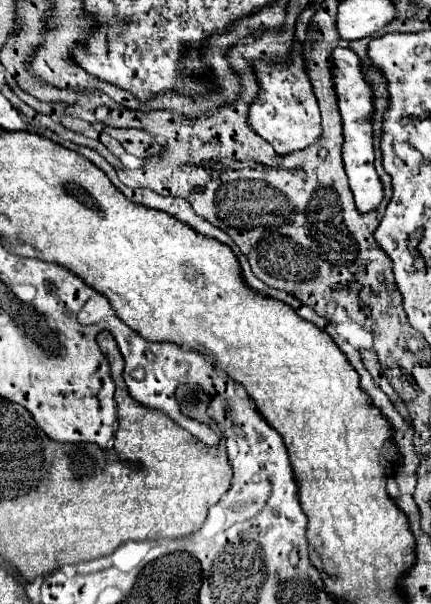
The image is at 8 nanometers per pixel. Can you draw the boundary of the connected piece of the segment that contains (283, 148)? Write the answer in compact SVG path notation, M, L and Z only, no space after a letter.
M295 39L291 65L277 65L277 63L263 63L263 61L255 63L255 73L261 83L261 91L257 101L249 107L249 125L265 141L269 141L279 155L301 151L313 145L317 137L321 137L321 115L317 107L317 97L313 93L299 45L301 39Z

